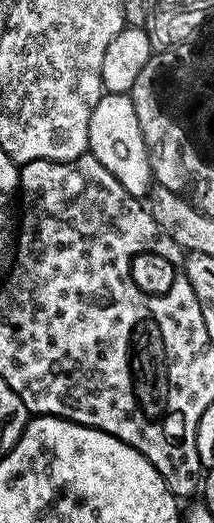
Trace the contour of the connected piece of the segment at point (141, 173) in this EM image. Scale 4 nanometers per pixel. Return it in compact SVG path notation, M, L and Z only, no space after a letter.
M102 94L100 101L96 101L96 109L92 109L92 121L88 121L88 141L90 142L89 154L94 155L96 161L100 161L100 165L104 165L104 169L108 169L108 173L112 173L112 177L116 177L116 181L120 181L120 185L128 189L128 193L139 197L149 196L152 176L148 165L148 153L144 149L140 121L136 121L136 109L132 109L129 95Z

